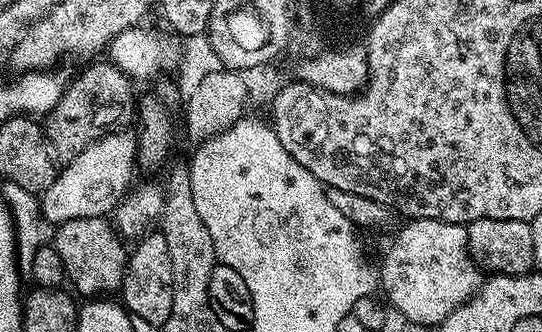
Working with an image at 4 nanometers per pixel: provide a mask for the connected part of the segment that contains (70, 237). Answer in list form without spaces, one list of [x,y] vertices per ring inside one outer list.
[[[106,217],[75,218],[73,221],[64,221],[56,225],[54,232],[57,233],[51,237],[52,246],[59,254],[59,258],[63,258],[68,283],[70,285],[73,283],[77,287],[78,297],[101,298],[120,289],[125,277],[127,244]]]

